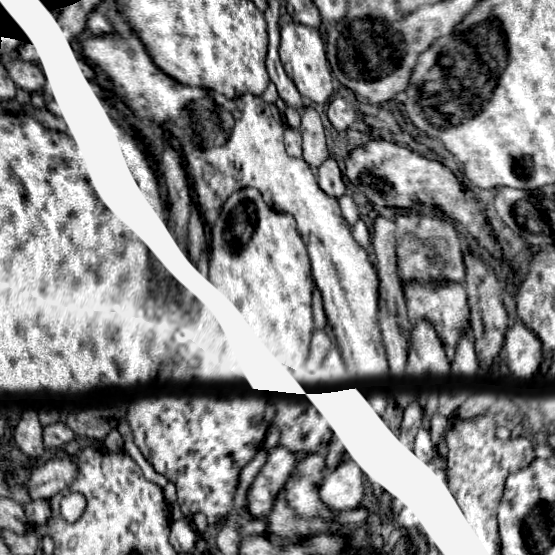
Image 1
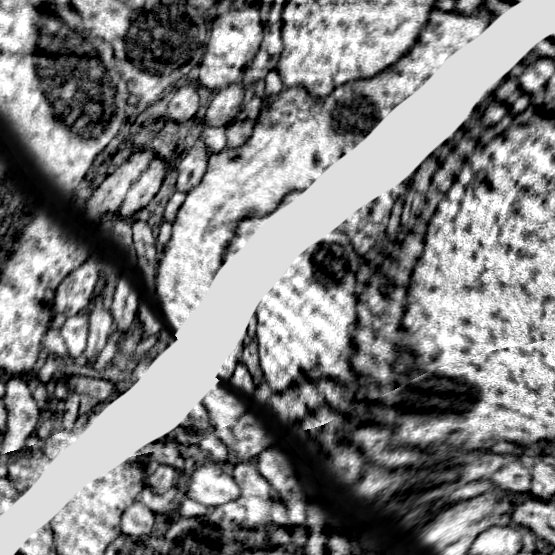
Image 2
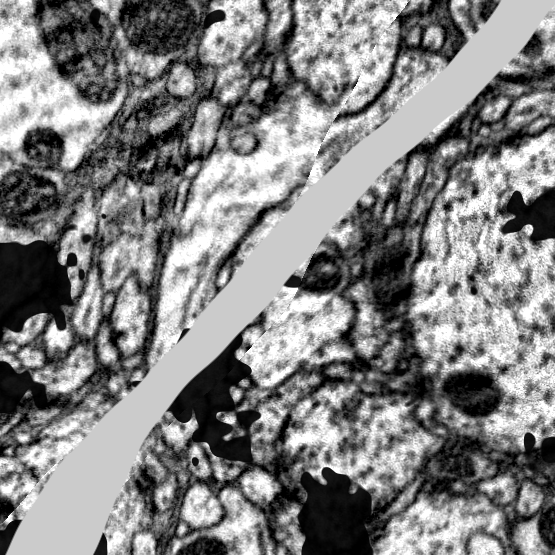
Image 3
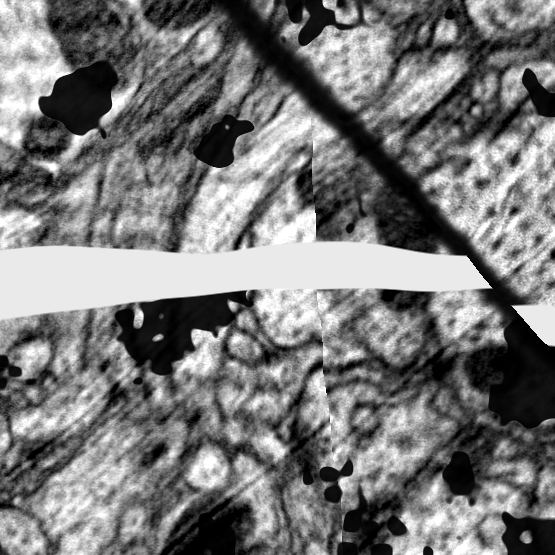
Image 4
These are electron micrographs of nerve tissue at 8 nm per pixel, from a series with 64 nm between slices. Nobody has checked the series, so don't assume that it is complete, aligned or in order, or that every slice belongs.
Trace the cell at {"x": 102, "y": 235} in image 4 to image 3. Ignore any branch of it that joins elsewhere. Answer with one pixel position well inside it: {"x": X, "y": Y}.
{"x": 86, "y": 312}

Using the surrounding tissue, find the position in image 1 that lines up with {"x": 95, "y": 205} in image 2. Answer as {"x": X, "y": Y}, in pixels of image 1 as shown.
{"x": 439, "y": 184}

